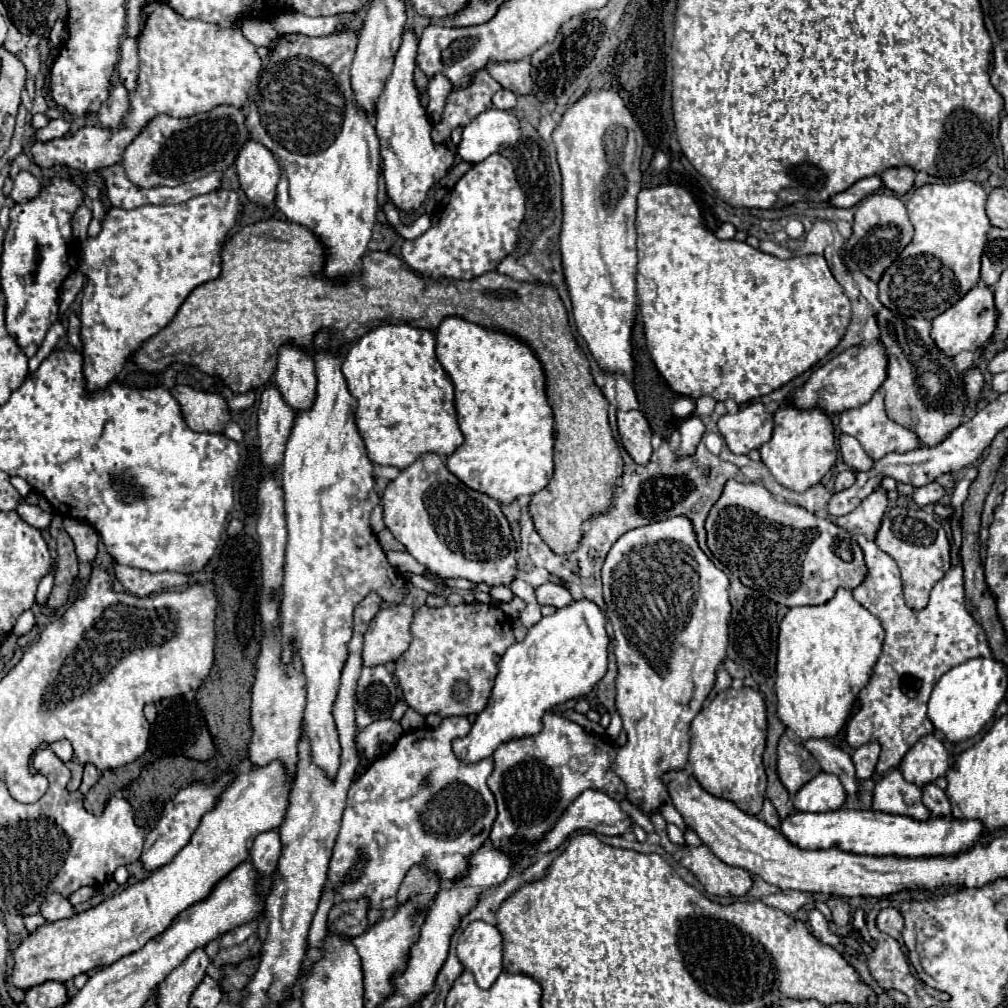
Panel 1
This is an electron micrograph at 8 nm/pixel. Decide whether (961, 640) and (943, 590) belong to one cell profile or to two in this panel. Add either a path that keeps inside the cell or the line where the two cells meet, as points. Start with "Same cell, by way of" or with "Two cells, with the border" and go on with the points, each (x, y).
Same cell, by way of (960, 615)

